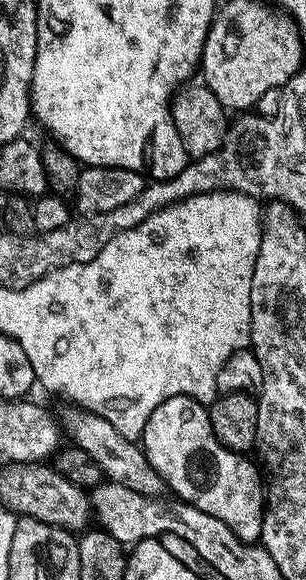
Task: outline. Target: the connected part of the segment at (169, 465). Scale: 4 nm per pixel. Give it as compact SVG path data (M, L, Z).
M173 396L173 404L161 405L164 406L165 412L153 413L161 416L165 424L173 424L173 432L169 432L169 428L161 428L161 432L144 432L143 449L146 456L153 456L153 468L167 485L168 491L173 491L178 496L178 501L198 507L199 510L206 511L207 514L214 515L215 518L225 522L240 540L260 541L265 518L267 488L258 465L256 463L253 465L248 455L231 451L219 442L219 438L215 438L211 430L208 407L202 401L193 396Z

